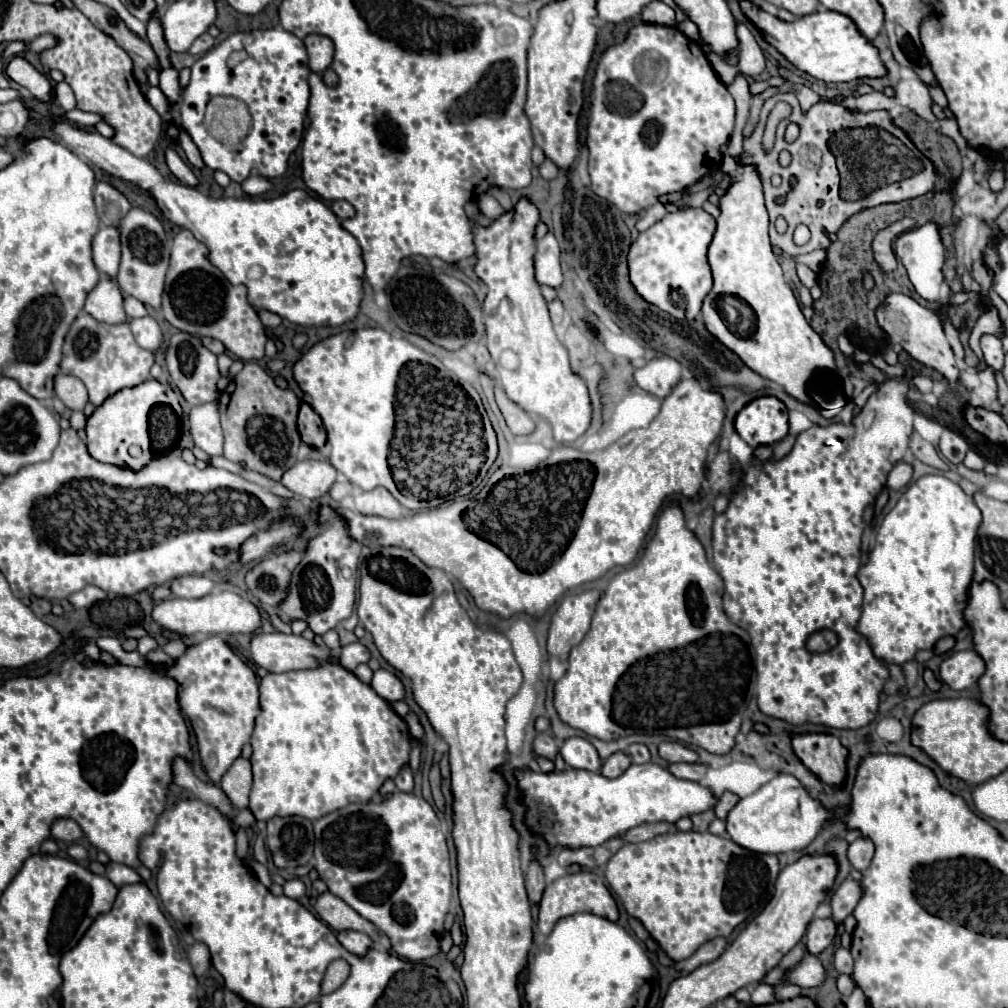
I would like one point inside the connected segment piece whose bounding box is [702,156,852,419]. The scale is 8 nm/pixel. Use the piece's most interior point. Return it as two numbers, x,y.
750,309

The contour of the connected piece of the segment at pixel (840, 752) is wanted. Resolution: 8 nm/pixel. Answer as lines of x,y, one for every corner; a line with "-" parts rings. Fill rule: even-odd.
806,734
794,736
792,746
796,756
814,772
822,782
842,788
846,784
848,750
832,734

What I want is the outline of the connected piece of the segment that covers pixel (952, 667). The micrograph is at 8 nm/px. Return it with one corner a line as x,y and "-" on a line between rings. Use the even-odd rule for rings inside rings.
974,650
954,652
940,664
940,678
952,690
966,690
984,674
984,660

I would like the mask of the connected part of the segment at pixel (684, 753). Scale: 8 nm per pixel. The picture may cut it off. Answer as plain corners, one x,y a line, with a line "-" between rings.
662,742
662,744
658,744
658,754
666,762
696,762
698,760
698,756
690,748
682,746
680,742

